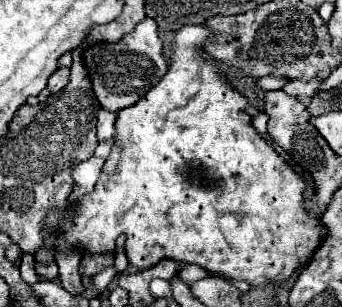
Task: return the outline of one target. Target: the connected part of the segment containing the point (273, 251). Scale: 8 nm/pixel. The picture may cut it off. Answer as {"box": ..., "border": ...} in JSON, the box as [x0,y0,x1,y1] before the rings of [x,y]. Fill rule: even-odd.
{"box":[48,26,324,288],"border":[[[184,26],[174,34],[174,54],[172,54],[172,62],[168,66],[166,76],[146,94],[142,96],[142,100],[138,100],[134,106],[130,108],[122,108],[118,112],[116,118],[116,140],[120,142],[120,162],[116,164],[114,174],[102,174],[96,182],[94,192],[80,196],[74,204],[66,206],[66,210],[62,214],[54,214],[54,210],[48,212],[48,230],[52,232],[52,236],[60,234],[60,230],[64,230],[64,238],[68,242],[68,246],[72,250],[78,250],[80,254],[116,254],[116,238],[120,234],[126,234],[126,244],[124,244],[124,252],[128,262],[136,268],[136,270],[146,270],[156,266],[160,260],[170,258],[176,262],[184,262],[184,264],[198,264],[200,268],[204,268],[210,276],[220,276],[220,278],[232,278],[232,280],[244,280],[248,282],[252,288],[260,288],[260,286],[268,286],[268,284],[278,284],[278,282],[286,282],[292,278],[294,272],[298,272],[300,268],[304,268],[316,254],[316,250],[320,248],[322,240],[324,240],[324,224],[320,220],[318,214],[312,214],[306,210],[304,204],[304,188],[306,182],[304,178],[294,172],[294,168],[274,150],[274,146],[262,138],[260,134],[256,134],[256,128],[250,122],[250,116],[244,112],[244,106],[248,106],[248,100],[230,88],[230,84],[226,84],[216,66],[202,60],[198,56],[200,52],[200,44],[204,44],[204,40],[210,36],[210,30],[206,26]]]}

